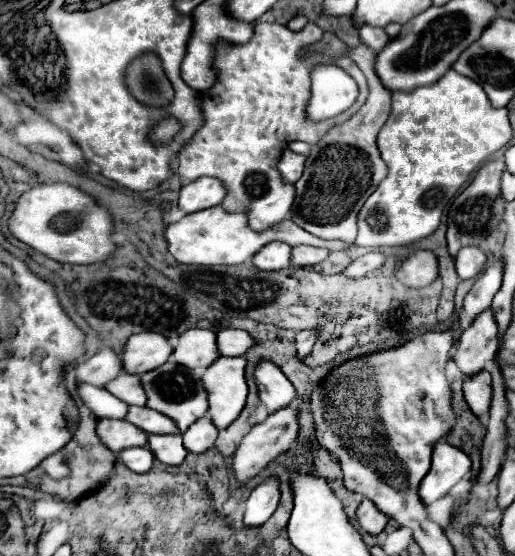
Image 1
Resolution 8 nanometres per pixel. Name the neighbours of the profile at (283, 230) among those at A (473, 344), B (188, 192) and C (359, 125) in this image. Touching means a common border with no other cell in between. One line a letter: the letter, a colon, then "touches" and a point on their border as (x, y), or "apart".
A: apart
B: touches (206, 208)
C: touches (306, 231)

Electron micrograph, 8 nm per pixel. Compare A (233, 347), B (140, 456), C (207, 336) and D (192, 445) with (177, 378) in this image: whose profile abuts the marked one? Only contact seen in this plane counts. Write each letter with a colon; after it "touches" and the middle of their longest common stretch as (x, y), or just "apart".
A: apart
B: apart
C: touches (185, 366)
D: touches (193, 422)

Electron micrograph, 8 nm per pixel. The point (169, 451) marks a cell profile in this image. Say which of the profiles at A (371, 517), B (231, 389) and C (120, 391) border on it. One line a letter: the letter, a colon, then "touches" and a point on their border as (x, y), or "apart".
A: apart
B: apart
C: apart

